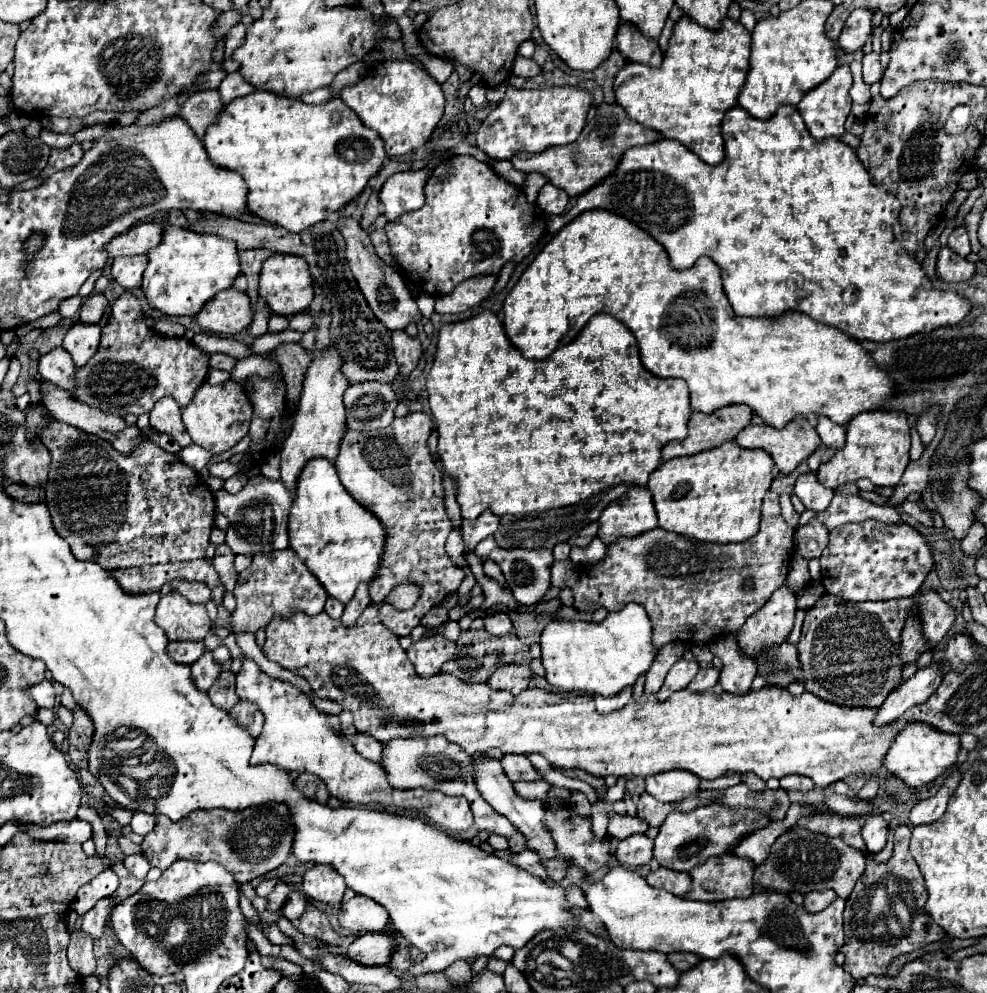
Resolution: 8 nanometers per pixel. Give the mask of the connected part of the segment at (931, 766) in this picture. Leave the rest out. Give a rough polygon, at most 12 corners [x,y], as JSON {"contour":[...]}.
{"contour":[[906,724],[884,768],[922,788],[956,764],[960,738]]}

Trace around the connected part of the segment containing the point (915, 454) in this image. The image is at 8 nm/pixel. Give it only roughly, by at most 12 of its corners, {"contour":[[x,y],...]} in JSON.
{"contour":[[912,422],[912,460],[918,460],[924,450],[916,422]]}

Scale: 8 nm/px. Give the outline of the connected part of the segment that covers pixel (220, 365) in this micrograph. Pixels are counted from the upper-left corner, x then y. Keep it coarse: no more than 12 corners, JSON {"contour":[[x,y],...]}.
{"contour":[[210,354],[210,368],[232,370],[234,358]]}

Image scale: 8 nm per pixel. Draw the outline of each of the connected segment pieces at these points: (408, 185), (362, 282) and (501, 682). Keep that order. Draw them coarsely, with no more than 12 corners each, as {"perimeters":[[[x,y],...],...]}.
{"perimeters":[[[428,170],[398,172],[384,182],[386,220],[424,206]],[[352,216],[336,226],[368,306],[390,330],[418,322],[402,274]],[[502,666],[488,684],[520,694],[528,688],[530,666]]]}

